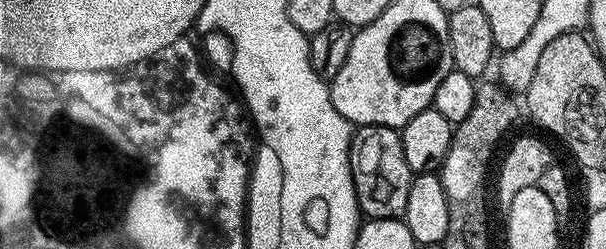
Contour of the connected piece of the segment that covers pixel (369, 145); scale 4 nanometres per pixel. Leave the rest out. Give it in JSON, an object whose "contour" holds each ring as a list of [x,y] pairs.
{"contour":[[[372,125],[362,130],[363,138],[358,138],[353,149],[353,172],[355,175],[355,194],[359,208],[368,218],[402,218],[405,203],[409,203],[409,187],[412,171],[405,161],[405,147],[400,130],[384,125]]]}

